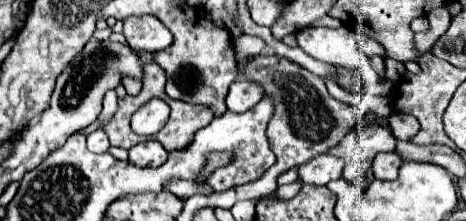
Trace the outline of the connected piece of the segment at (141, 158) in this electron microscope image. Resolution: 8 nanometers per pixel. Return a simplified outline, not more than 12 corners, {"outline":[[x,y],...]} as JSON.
{"outline":[[156,140],[130,148],[136,166],[160,166],[168,152]]}

